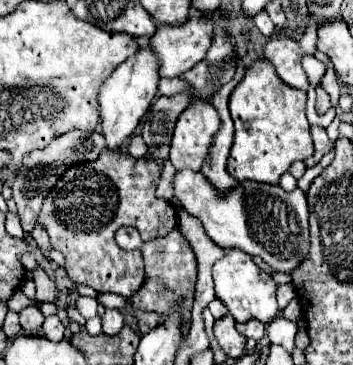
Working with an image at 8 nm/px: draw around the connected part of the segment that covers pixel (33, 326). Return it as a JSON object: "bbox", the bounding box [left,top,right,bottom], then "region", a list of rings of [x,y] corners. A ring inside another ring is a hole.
{"bbox":[20,306,44,332],"region":[[[28,306],[28,308],[24,308],[24,310],[20,312],[20,326],[22,326],[26,332],[36,332],[36,330],[40,330],[42,322],[44,322],[44,316],[42,316],[42,312],[40,312],[38,306]]]}

